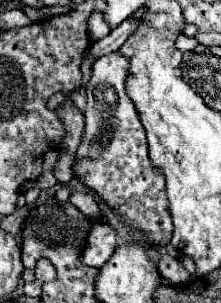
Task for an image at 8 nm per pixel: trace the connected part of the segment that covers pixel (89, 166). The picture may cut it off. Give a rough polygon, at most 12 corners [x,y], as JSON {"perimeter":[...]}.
{"perimeter":[[121,52],[95,60],[75,178],[163,246],[149,160]]}

